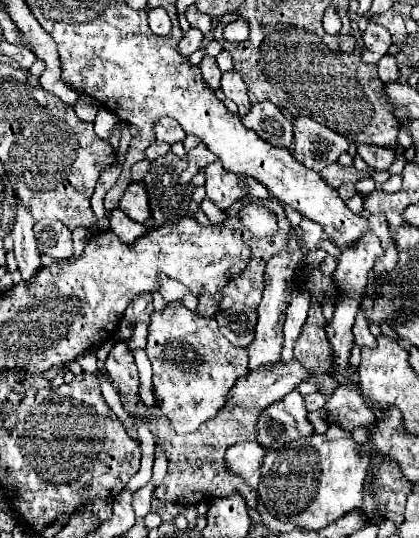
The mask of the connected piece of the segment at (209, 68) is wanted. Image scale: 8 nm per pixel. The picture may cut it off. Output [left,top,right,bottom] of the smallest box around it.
[199,56,221,90]

